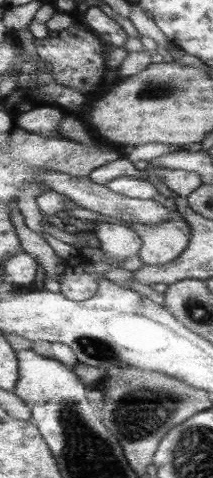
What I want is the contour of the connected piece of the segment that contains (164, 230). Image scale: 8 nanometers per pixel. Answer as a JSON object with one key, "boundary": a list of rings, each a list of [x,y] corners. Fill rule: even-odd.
{"boundary":[[[171,218],[156,226],[127,222],[144,241],[139,258],[144,265],[162,266],[176,260],[191,242],[191,225],[183,218]]]}

